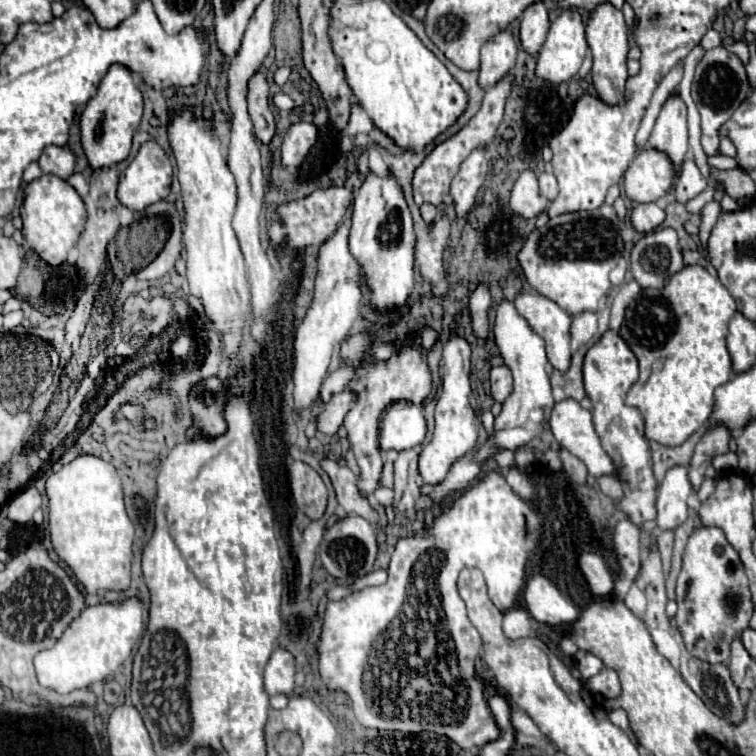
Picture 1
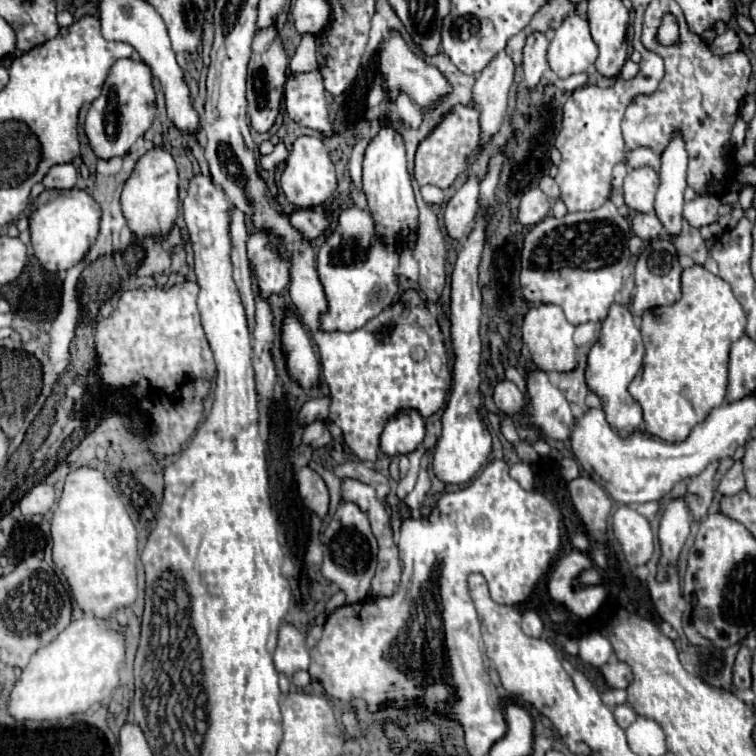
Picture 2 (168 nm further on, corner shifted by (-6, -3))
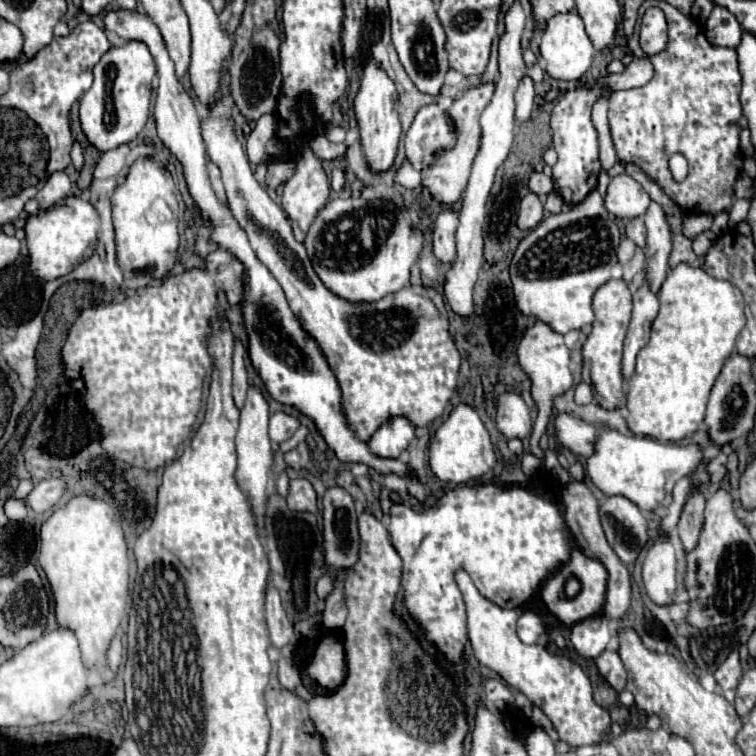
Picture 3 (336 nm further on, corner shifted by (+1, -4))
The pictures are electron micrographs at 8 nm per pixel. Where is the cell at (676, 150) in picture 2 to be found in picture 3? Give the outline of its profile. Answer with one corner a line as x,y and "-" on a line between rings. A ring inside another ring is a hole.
651,202
649,210
645,212
645,226
647,226
647,266
645,266
645,280
649,280
649,288
653,292
661,290
661,284
669,270
669,252
671,252
671,232
665,220
665,210

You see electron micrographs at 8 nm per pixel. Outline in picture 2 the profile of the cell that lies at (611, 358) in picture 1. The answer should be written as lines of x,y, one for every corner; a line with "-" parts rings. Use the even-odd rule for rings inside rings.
614,303
610,307
608,317
602,321
602,339
594,343
588,353
586,385
592,393
600,397
608,425
618,435
634,435
642,429
642,423
644,423
640,405
628,393
628,385
640,371
642,359
644,359
644,343
640,337
640,329
636,327
630,311
624,305

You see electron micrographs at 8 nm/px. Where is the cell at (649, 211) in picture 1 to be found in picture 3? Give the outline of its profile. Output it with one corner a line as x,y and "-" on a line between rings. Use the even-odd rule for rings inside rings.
631,218
625,226
625,234
629,240
633,240
639,248
645,248
645,236
647,236
647,230
645,230
645,222
643,218

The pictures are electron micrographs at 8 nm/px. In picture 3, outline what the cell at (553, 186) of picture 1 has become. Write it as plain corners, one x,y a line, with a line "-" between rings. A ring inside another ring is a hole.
533,172
529,176
529,190
539,196
545,196
545,194
553,192
553,180
547,178
543,172

